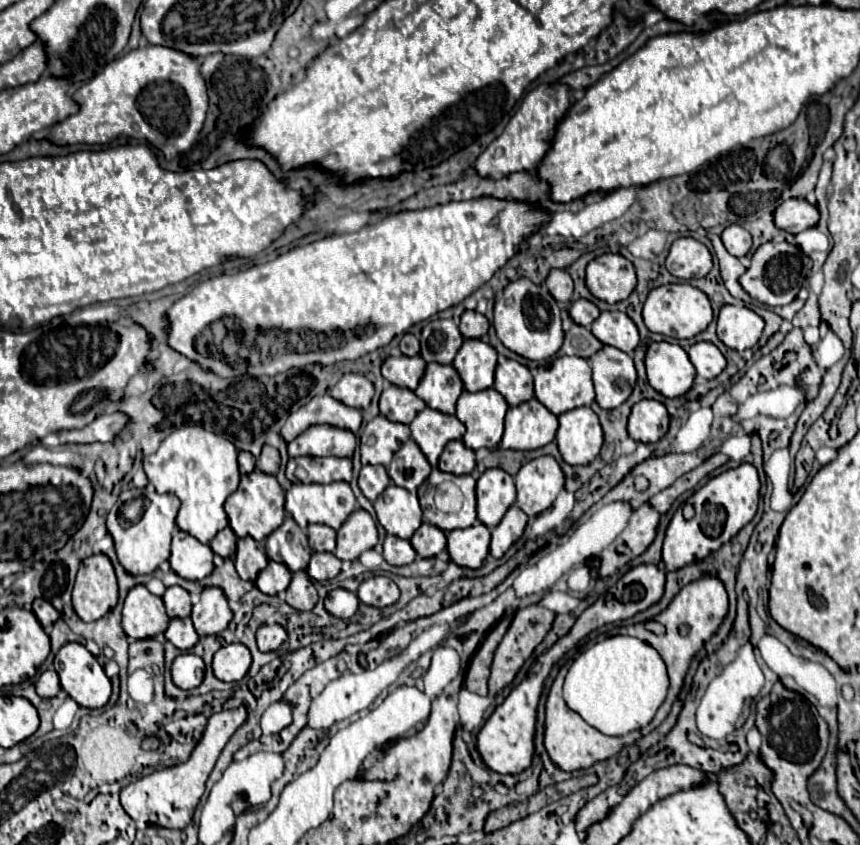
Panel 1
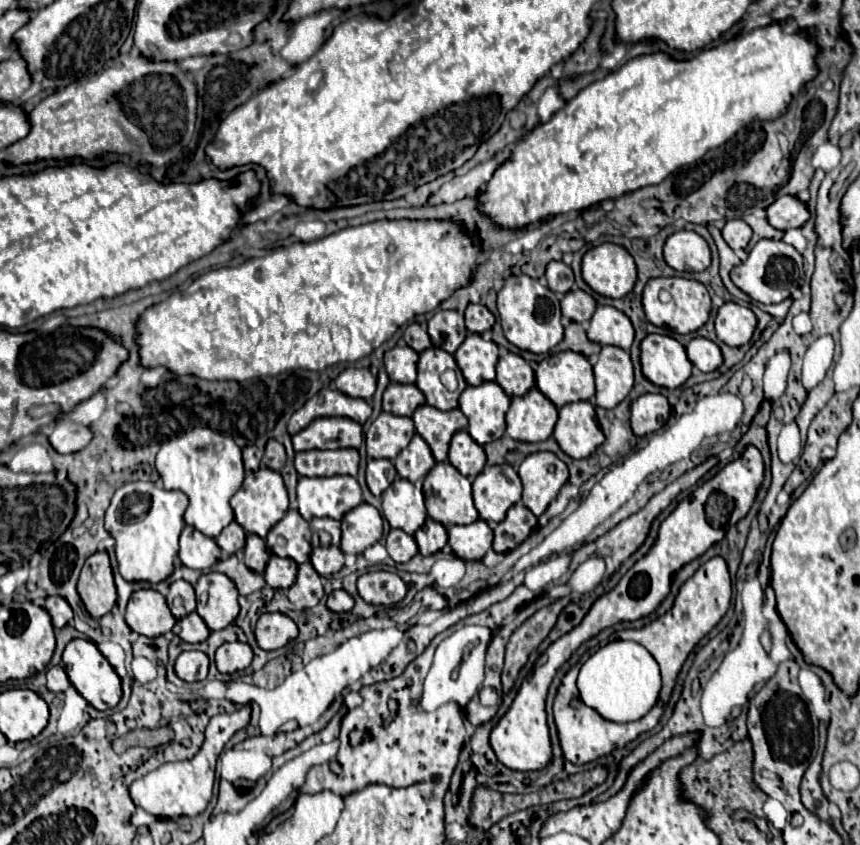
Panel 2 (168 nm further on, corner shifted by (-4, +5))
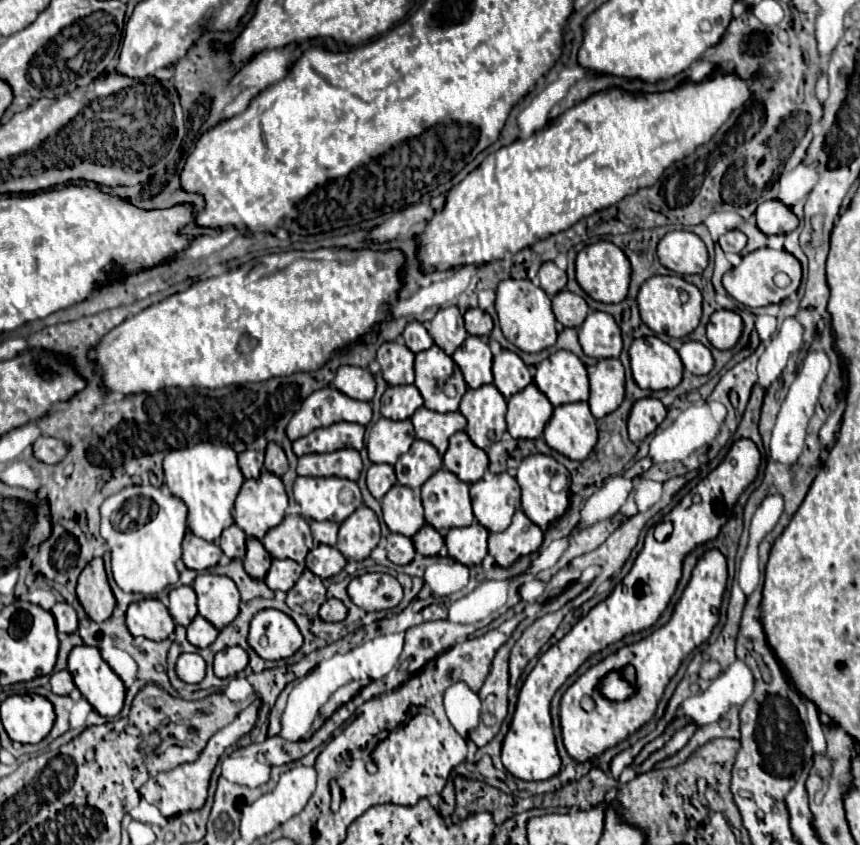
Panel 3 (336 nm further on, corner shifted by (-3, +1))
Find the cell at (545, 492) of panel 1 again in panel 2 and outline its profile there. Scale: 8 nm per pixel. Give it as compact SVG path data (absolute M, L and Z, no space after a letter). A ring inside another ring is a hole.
M535 452L521 462L519 478L523 485L523 504L535 516L541 516L567 482L569 470L553 452Z

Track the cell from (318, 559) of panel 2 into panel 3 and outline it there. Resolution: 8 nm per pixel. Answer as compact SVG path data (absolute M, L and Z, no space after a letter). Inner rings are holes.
M318 546L312 548L306 556L306 568L320 576L322 580L336 576L346 566L346 558L332 546Z

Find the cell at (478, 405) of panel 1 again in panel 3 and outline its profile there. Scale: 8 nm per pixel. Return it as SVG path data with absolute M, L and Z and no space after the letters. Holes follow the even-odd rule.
M486 384L486 386L480 386L476 390L468 390L460 400L460 412L466 416L466 420L468 420L466 432L478 448L488 448L496 440L500 440L502 434L507 431L507 423L504 420L507 412L507 401L504 396L500 396L500 392L496 392L494 384Z

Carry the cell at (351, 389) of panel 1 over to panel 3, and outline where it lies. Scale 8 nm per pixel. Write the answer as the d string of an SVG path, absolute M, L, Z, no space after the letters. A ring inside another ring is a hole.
M340 366L334 378L334 388L354 400L370 402L375 394L376 382L372 374L356 366Z

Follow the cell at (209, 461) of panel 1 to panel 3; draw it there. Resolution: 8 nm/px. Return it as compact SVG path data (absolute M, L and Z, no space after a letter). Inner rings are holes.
M200 442L182 450L172 450L164 458L164 478L170 492L186 502L188 526L196 536L208 542L218 542L222 530L234 524L234 500L242 488L244 476L232 448Z

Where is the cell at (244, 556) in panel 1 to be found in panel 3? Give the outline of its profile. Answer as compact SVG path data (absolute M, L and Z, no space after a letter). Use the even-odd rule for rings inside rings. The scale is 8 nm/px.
M256 538L246 540L246 556L244 556L244 568L252 578L264 580L268 568L270 568L272 556L266 552L266 548Z

